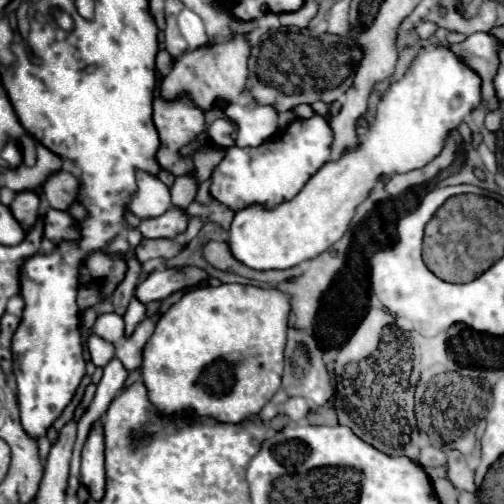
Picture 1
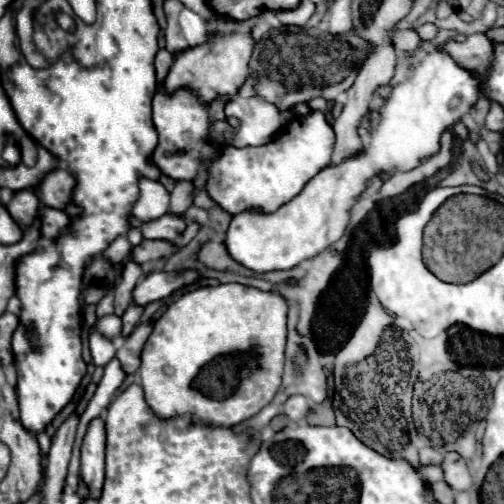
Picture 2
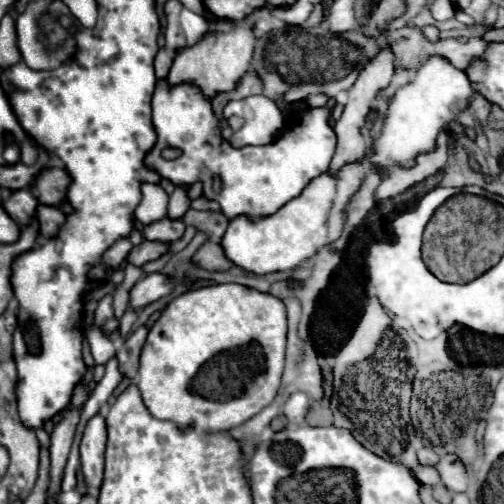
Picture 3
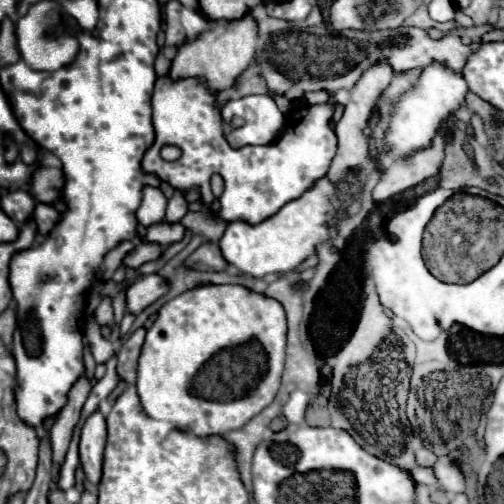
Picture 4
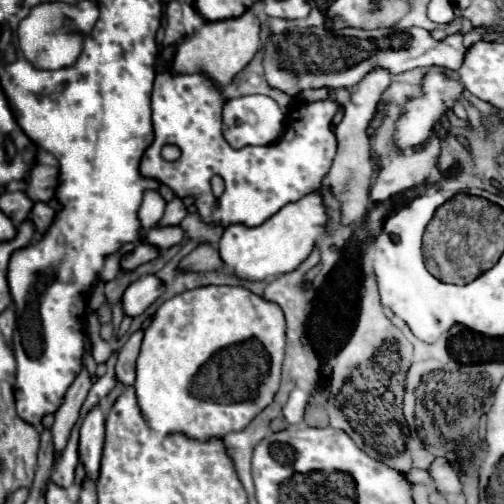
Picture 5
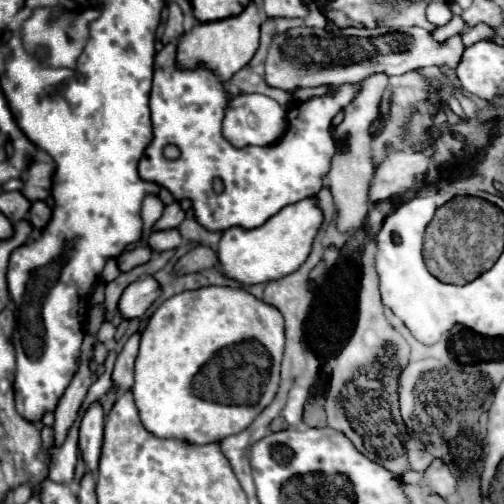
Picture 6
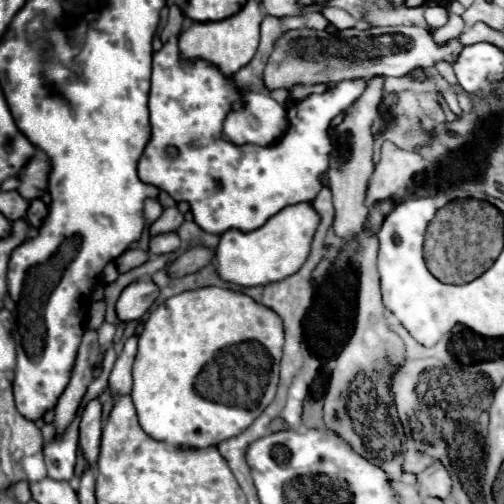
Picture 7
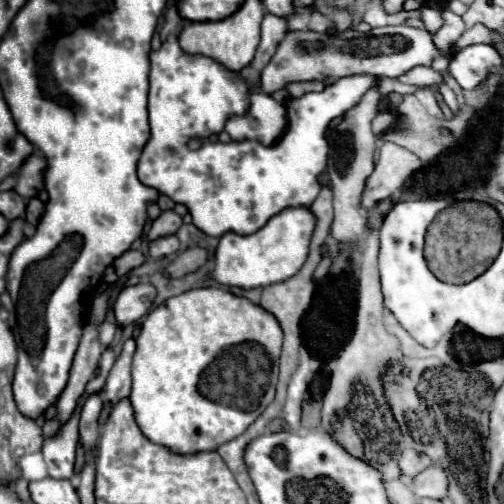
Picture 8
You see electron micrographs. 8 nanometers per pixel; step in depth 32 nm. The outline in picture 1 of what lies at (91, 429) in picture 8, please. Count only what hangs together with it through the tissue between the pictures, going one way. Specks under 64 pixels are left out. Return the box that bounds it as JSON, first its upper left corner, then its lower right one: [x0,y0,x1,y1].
[82,422,104,498]

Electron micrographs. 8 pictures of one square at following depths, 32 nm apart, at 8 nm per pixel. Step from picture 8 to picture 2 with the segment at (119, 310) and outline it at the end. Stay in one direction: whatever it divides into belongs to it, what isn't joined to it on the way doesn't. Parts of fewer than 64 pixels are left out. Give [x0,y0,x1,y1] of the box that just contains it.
[132,272,188,306]

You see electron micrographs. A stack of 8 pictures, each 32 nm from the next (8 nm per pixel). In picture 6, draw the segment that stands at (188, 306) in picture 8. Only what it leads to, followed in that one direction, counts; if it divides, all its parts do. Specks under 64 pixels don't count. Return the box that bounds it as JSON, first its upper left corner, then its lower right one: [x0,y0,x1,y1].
[134,286,284,444]

